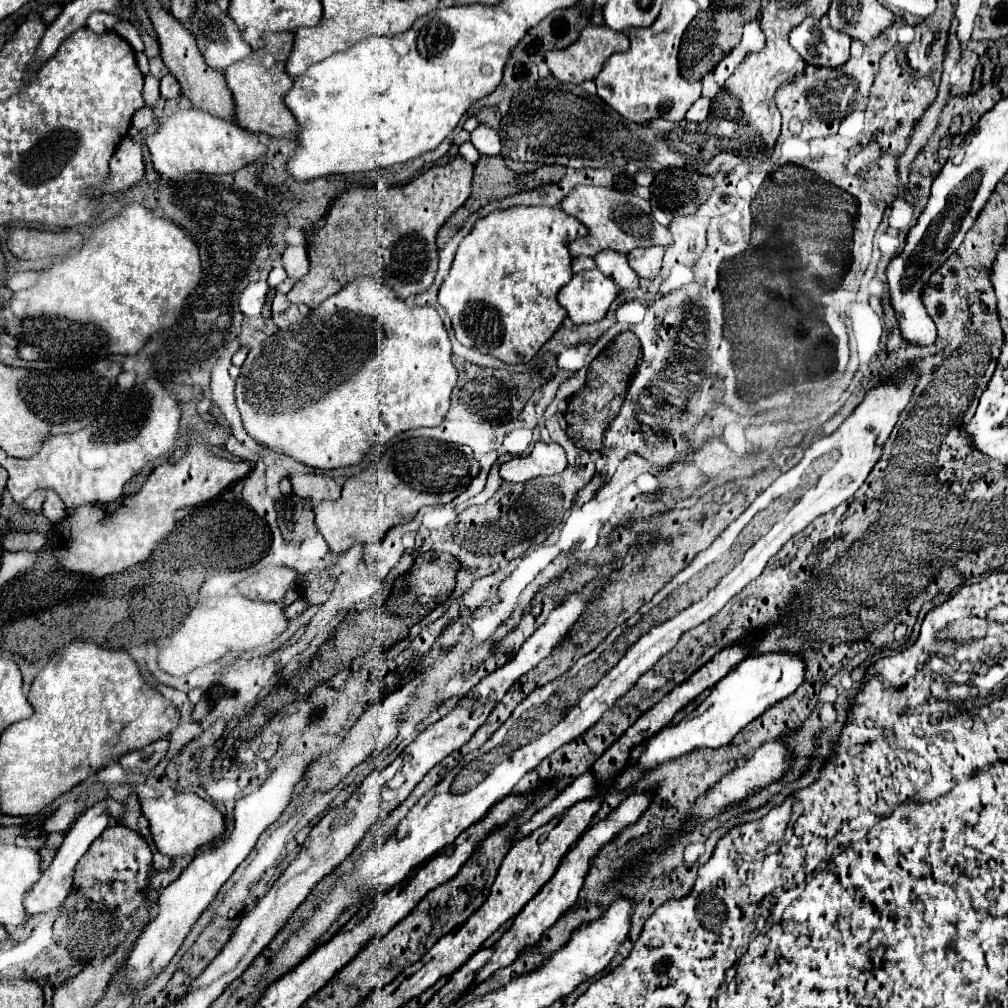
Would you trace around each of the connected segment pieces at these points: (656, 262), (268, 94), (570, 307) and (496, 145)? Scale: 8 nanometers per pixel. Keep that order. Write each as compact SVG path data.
M651 246L651 248L637 248L629 256L631 268L637 272L639 278L653 280L661 272L661 258L663 258L663 248L661 246Z
M275 32L267 36L267 46L261 50L251 52L241 62L231 64L225 70L227 86L235 98L235 116L237 124L255 134L269 134L273 138L287 138L295 140L299 124L293 118L293 112L285 108L285 94L291 90L291 76L285 72L287 58L293 48L293 32Z
M595 268L575 274L571 282L561 288L559 304L567 310L567 316L575 326L593 324L605 318L617 294L619 288Z
M479 124L473 132L471 132L471 142L477 148L479 156L497 156L501 150L501 142L495 130Z

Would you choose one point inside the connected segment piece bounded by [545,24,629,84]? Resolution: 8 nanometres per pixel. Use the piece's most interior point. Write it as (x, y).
(581, 61)

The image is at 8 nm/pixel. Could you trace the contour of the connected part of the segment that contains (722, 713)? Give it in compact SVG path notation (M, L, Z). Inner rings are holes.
M767 652L745 658L733 672L729 672L711 688L711 694L687 718L683 718L677 726L673 724L665 726L659 734L645 740L647 746L645 754L639 758L637 764L625 766L625 770L617 776L613 788L625 792L641 778L645 768L655 768L657 764L689 754L695 748L727 746L741 728L745 728L751 720L755 720L759 714L763 714L767 708L771 708L785 696L793 694L803 684L803 680L805 680L805 660L799 654Z

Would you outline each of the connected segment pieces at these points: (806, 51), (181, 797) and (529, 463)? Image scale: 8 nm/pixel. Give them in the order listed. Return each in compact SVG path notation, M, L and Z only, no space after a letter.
M807 18L801 26L791 30L789 38L807 64L839 68L849 60L851 38L845 32L833 30L825 20Z
M191 792L177 794L171 800L163 800L163 798L143 800L141 810L143 810L145 818L149 820L149 828L151 828L157 850L169 858L181 858L181 856L193 854L203 844L209 844L209 842L221 838L225 832L223 814L211 802L207 802L201 796L191 794Z
M537 442L525 458L513 458L501 466L501 478L511 482L527 482L539 476L561 474L567 468L565 452L559 444Z

